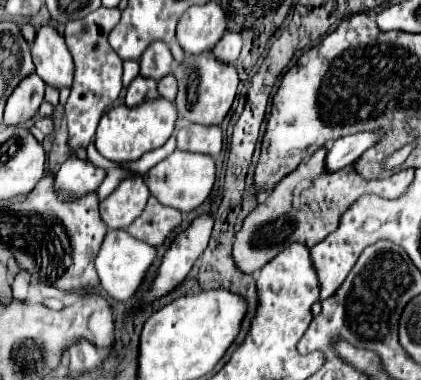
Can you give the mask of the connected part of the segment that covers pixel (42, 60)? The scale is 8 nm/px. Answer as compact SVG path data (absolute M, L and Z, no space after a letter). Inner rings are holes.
M40 27L32 45L32 59L36 65L38 77L54 87L64 89L72 87L74 79L74 61L64 43L64 39L56 33L54 27Z

